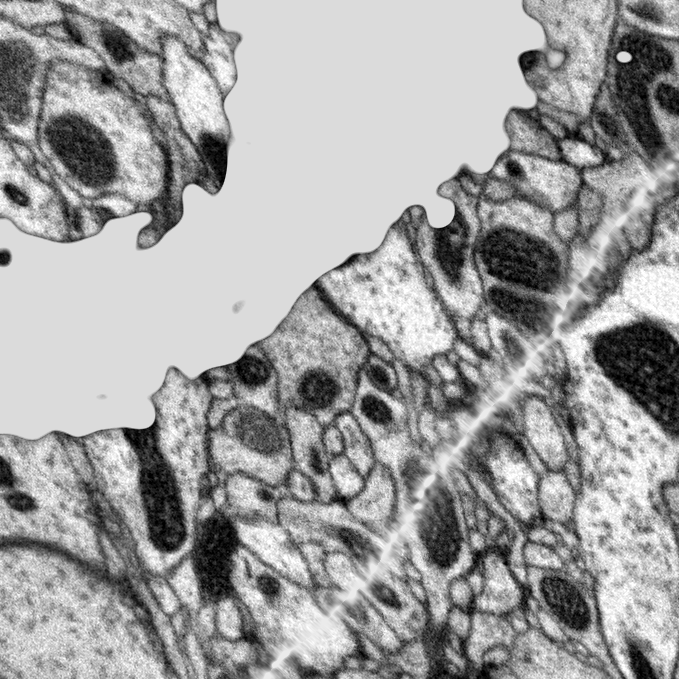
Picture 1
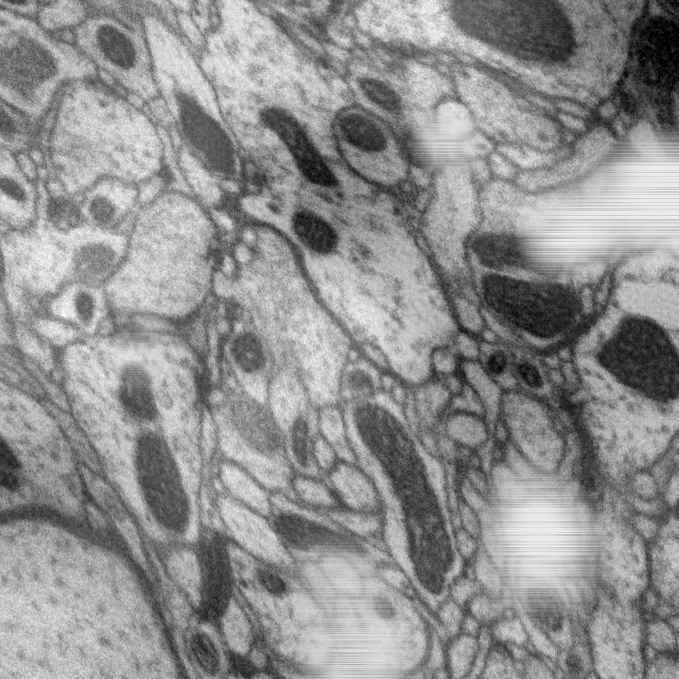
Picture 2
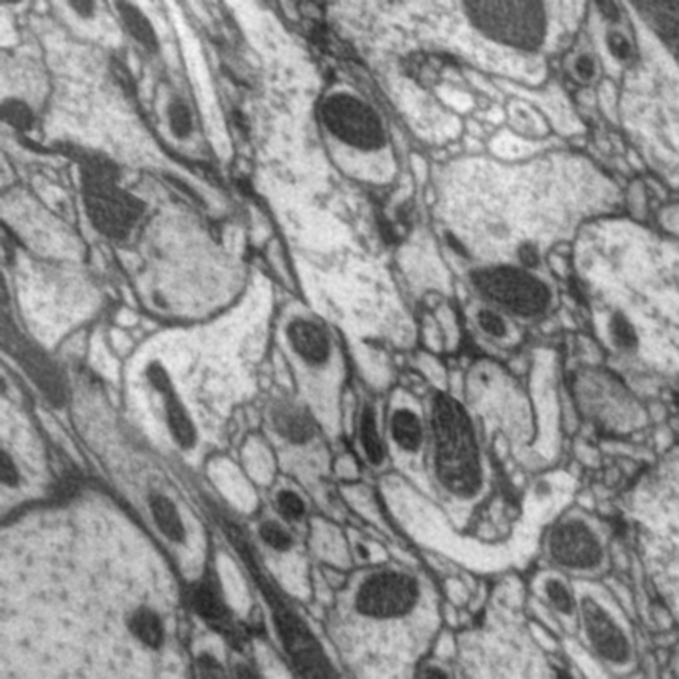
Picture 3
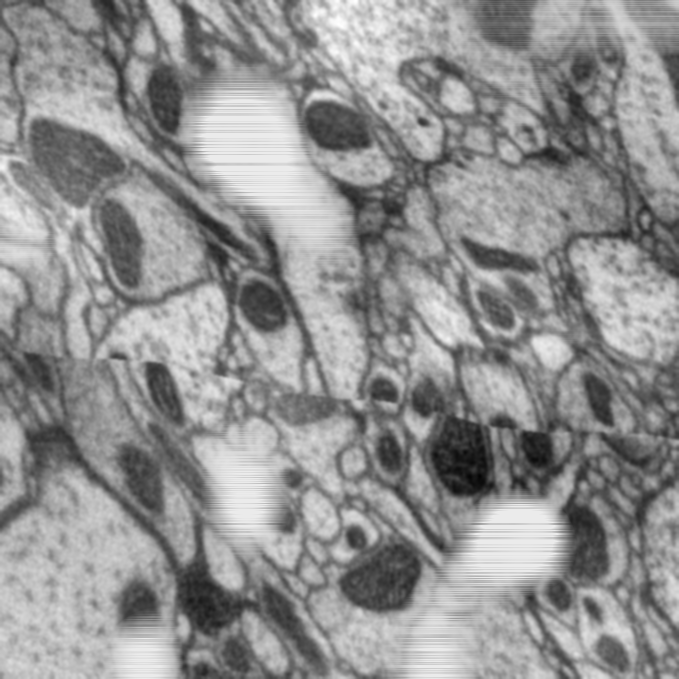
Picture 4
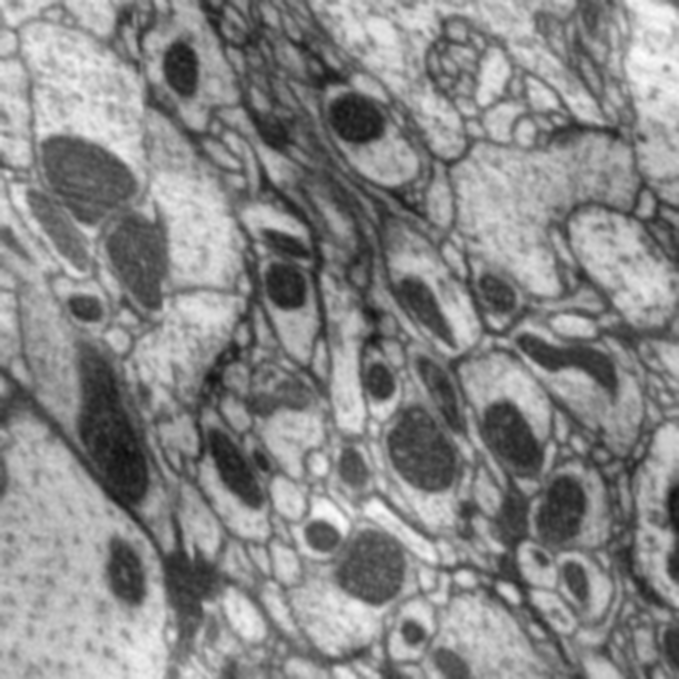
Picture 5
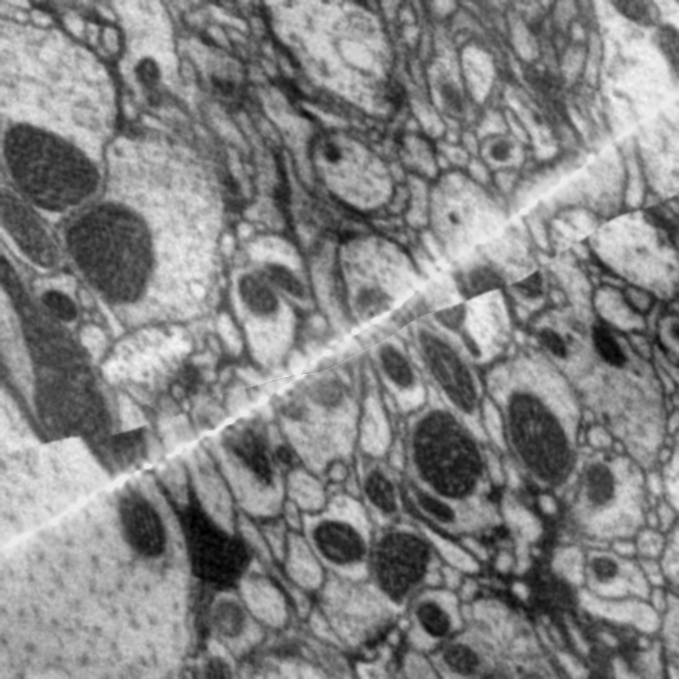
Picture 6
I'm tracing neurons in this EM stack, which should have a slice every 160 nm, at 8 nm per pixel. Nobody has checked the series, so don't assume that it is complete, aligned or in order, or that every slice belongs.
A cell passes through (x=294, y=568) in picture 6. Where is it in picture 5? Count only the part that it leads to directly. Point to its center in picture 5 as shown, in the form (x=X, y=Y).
(x=287, y=565)

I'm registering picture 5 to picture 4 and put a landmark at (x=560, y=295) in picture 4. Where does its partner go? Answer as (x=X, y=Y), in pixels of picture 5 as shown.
(x=569, y=282)

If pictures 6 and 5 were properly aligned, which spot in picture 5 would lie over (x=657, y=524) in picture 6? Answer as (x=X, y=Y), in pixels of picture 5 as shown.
(x=628, y=524)

